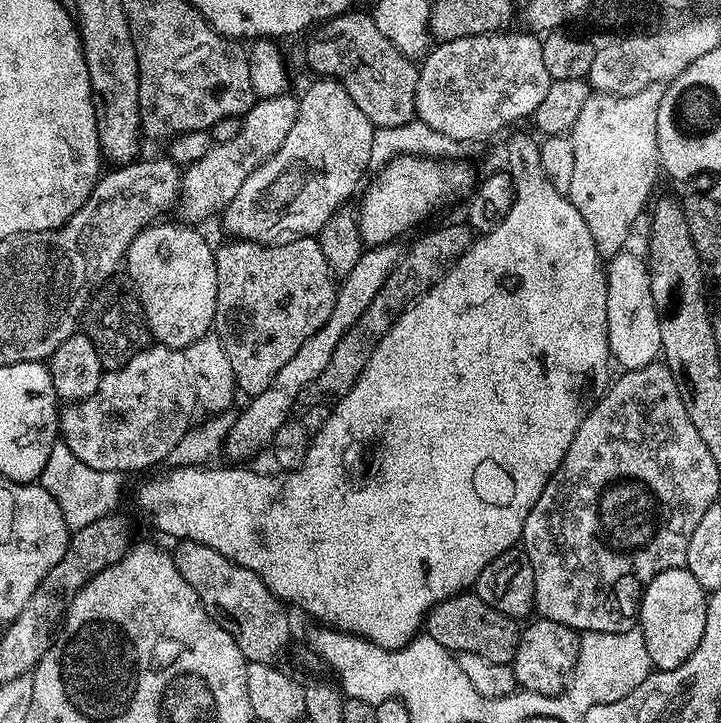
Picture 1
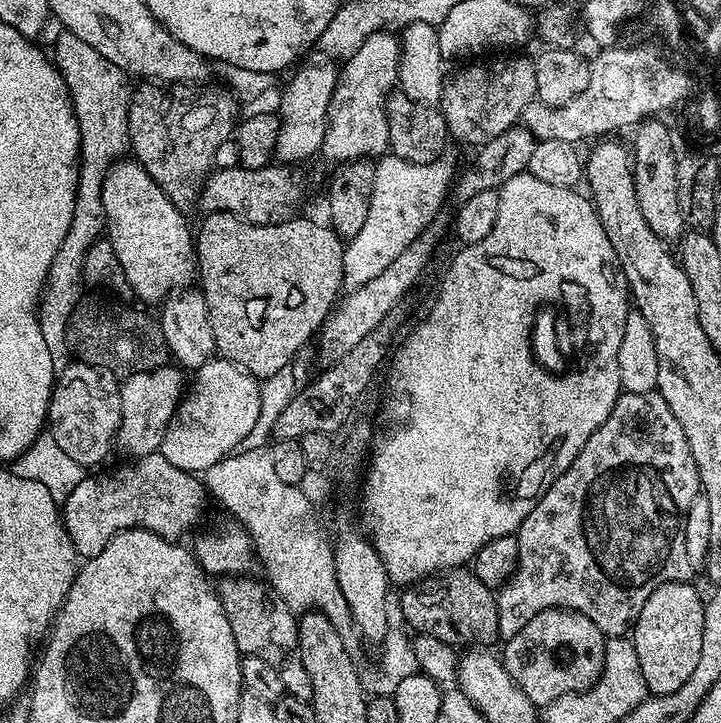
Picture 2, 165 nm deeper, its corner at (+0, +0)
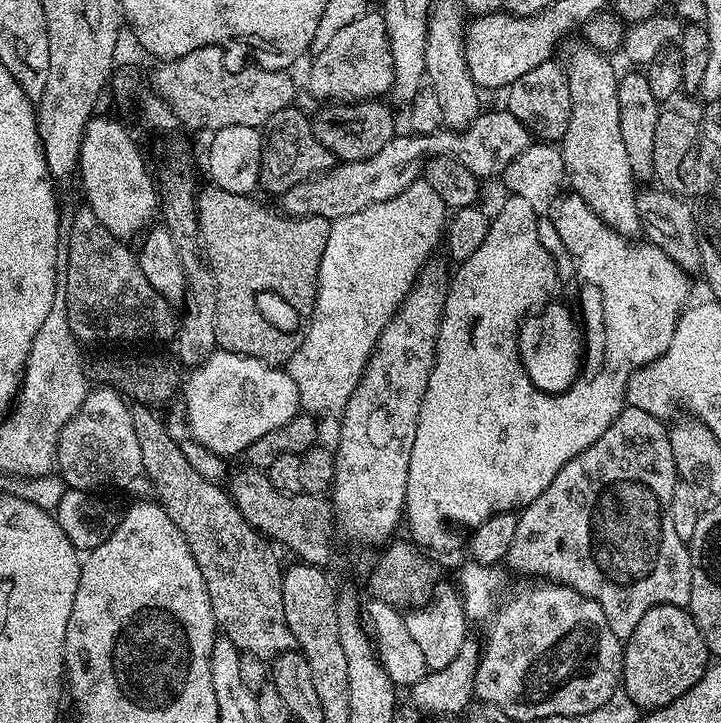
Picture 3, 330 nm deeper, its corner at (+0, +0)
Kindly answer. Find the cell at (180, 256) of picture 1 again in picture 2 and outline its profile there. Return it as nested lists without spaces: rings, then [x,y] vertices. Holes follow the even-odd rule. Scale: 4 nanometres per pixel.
[[[124,158],[114,164],[106,176],[102,202],[108,219],[106,232],[114,246],[114,254],[118,254],[127,287],[132,287],[144,300],[164,302],[177,290],[187,289],[191,280],[193,283],[198,272],[193,229],[188,229],[188,224],[180,213],[183,211],[169,200],[156,181],[148,177],[148,172],[142,165],[132,158]]]

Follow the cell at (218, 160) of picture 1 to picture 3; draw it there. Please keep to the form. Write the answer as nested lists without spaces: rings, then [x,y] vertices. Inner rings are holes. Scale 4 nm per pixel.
[[[365,11],[350,26],[338,30],[336,37],[330,41],[326,50],[315,53],[316,61],[308,72],[308,88],[317,96],[320,102],[359,102],[373,98],[384,98],[384,95],[391,93],[396,79],[396,66],[392,58],[392,51],[388,45],[388,27],[384,25],[384,17],[379,11]]]

